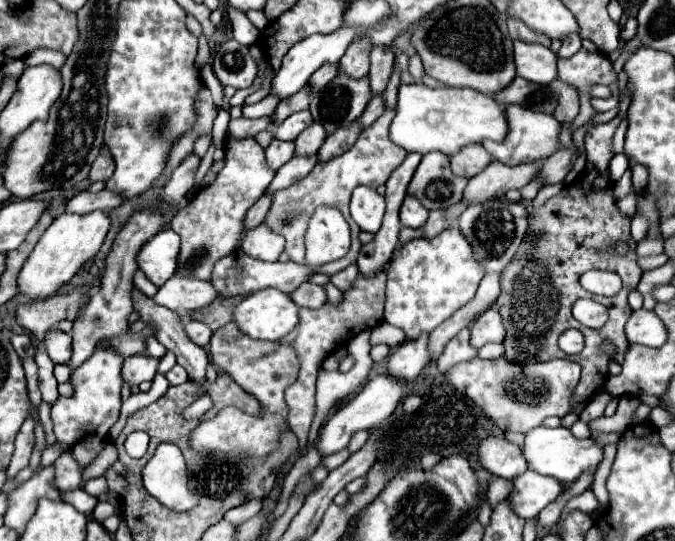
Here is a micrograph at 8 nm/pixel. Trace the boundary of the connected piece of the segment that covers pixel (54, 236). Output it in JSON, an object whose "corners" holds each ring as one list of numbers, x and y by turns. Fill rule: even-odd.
{"corners":[[90,212,90,214,60,214,50,224,50,228,42,234,36,248,26,258,20,274,18,274,18,292,28,296,30,300,44,300,54,296,64,284,72,280,72,276,98,254,106,232,110,228,108,212]]}

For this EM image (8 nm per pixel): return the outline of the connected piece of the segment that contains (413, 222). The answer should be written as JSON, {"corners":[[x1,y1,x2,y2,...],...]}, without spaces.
{"corners":[[406,196,402,208,400,208,400,222,402,226,408,228,420,228,424,226,428,220,428,210,414,198,414,196]]}

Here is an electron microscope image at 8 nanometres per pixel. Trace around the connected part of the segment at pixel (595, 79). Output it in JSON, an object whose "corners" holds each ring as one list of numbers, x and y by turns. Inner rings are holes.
{"corners":[[580,48,568,60,558,58,558,78,562,82,574,86,578,90,578,96,580,96,580,114,570,126,570,130,574,134,578,128,590,124,592,118,598,114,590,104,590,100,592,100,590,88,594,84,610,86,618,80,618,74,614,72,614,66,606,54,588,52,586,48]]}

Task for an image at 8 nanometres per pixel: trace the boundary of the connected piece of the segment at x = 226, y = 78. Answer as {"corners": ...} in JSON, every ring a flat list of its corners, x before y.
{"corners":[[226,40,216,48,216,54,212,56,212,68,216,78,222,82,222,86,232,88,250,88,258,66,252,60,246,46,240,46,236,40]]}

